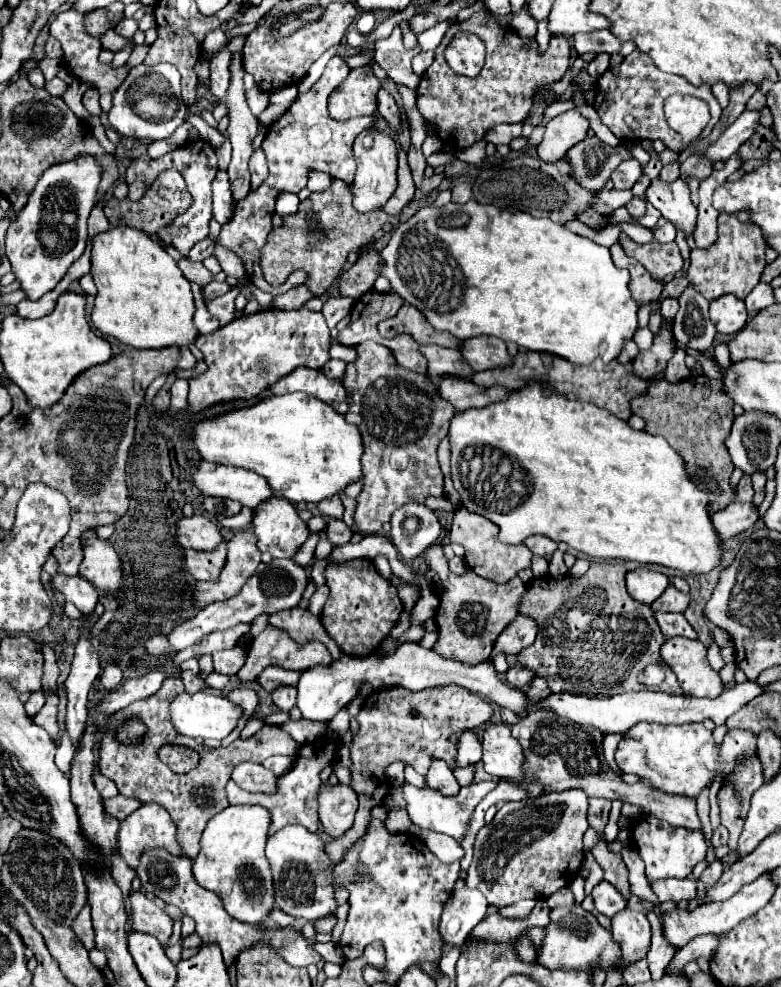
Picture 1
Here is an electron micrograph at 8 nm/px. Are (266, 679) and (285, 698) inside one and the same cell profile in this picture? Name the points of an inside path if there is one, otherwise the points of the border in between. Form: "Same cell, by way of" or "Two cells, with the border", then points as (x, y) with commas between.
Two cells, with the border (271, 694), (274, 690), (276, 690), (276, 688), (281, 688), (282, 686), (297, 687)

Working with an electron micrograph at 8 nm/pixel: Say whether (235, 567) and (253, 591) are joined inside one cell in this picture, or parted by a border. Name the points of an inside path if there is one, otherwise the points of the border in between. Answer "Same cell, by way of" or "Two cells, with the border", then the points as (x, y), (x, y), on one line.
Two cells, with the border (212, 602), (227, 600), (238, 594), (241, 587), (244, 587), (244, 584), (256, 573), (256, 568), (261, 563)

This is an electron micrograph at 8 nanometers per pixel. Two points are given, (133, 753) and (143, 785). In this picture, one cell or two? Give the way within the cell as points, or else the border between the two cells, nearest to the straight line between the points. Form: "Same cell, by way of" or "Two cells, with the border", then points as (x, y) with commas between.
Same cell, by way of (136, 768)

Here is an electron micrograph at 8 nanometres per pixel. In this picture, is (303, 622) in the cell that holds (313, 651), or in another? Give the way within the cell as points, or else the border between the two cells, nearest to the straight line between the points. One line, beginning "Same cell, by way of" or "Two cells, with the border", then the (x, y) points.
Two cells, with the border (269, 625), (287, 632), (290, 638), (297, 642), (299, 647), (313, 641), (325, 644), (334, 660)

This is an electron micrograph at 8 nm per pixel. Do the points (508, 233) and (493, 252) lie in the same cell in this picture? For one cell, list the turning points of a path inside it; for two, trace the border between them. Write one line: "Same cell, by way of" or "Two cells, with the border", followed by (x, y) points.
Same cell, by way of (503, 245)

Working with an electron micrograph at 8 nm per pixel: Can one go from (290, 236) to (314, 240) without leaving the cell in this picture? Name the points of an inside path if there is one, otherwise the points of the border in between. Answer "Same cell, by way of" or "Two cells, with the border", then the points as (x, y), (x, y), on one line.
Same cell, by way of (301, 237)

